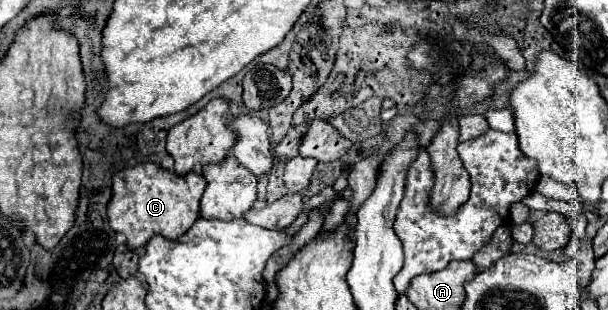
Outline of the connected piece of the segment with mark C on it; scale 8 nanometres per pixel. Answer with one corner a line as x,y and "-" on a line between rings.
139,164
113,176
113,198
107,206
109,226
127,238
127,248
137,250
159,234
167,240
175,240
187,232
199,214
199,200
205,190
205,178
197,172
177,176
155,164

